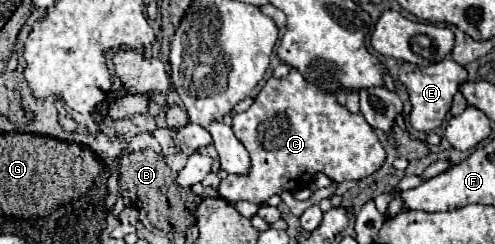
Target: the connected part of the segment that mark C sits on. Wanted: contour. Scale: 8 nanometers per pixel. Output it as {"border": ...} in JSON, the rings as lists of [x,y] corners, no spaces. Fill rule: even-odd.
{"border":[[[294,68],[282,80],[270,78],[264,84],[264,88],[258,92],[258,96],[254,98],[254,104],[246,112],[232,116],[232,130],[234,130],[236,138],[248,150],[252,166],[250,166],[248,174],[242,174],[242,176],[229,174],[221,180],[218,192],[230,204],[236,204],[240,200],[262,204],[270,196],[282,194],[284,190],[292,192],[292,190],[302,190],[304,186],[308,188],[314,182],[318,172],[326,174],[334,182],[360,180],[360,178],[366,178],[366,176],[378,172],[386,160],[386,152],[384,152],[374,128],[366,122],[364,114],[350,112],[346,106],[342,106],[336,100],[336,96],[332,92],[324,92],[316,84],[308,82]],[[222,188],[228,188],[228,194],[222,194]]]}

